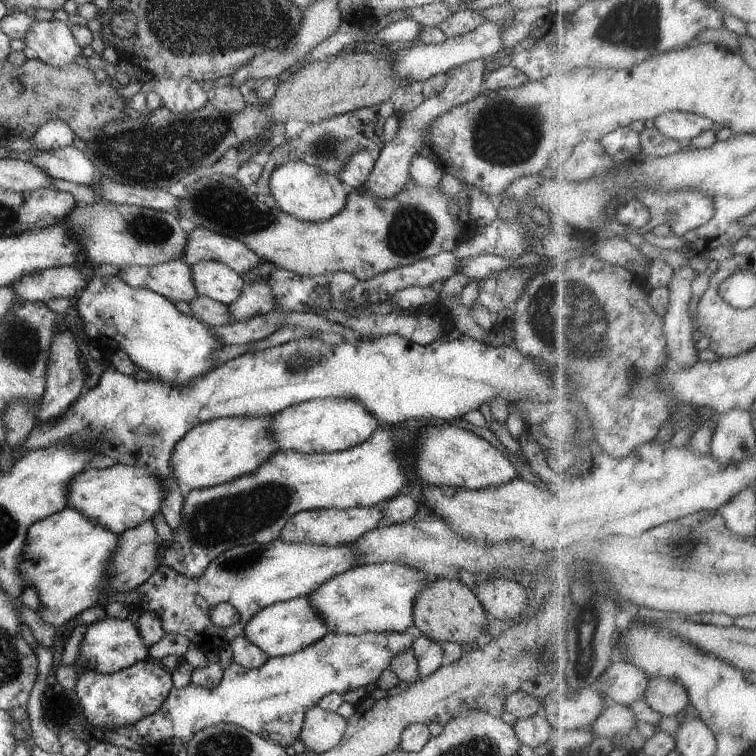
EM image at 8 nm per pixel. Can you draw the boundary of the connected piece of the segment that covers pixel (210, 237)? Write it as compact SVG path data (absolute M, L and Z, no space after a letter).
M200 226L188 234L186 254L180 261L192 267L208 260L222 262L240 275L265 262L242 242Z

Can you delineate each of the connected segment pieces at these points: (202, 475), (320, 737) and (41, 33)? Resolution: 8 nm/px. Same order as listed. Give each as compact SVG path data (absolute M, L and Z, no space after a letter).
M275 414L268 416L226 416L201 423L182 438L170 456L173 478L184 491L212 488L256 472L268 458L280 452L276 434L268 428Z
M317 705L306 712L299 739L307 751L323 754L338 746L338 742L346 734L347 726L347 721L342 716L322 710Z
M36 19L23 41L25 46L34 50L37 60L58 68L76 64L76 58L82 54L82 48L72 30L61 20Z

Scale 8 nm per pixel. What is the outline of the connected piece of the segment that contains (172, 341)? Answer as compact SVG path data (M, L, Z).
M96 276L86 284L82 292L72 299L73 314L82 320L84 332L88 336L89 344L99 347L122 350L126 353L137 369L146 371L156 382L170 382L174 386L192 384L194 378L202 378L216 368L214 352L220 350L224 344L214 338L212 327L194 316L180 312L174 303L146 288L132 288L120 276Z

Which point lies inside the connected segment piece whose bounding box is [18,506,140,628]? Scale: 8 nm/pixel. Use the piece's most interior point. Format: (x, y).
(66, 558)

